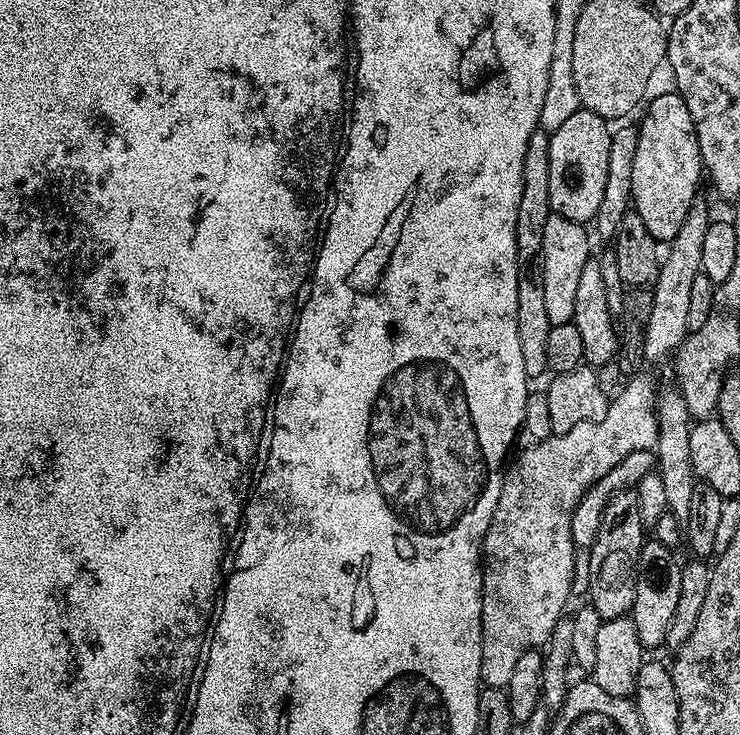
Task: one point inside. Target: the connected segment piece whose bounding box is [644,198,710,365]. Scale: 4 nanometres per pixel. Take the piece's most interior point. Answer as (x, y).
(667, 329)

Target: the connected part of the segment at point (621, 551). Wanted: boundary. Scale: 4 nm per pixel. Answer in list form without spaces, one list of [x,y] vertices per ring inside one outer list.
[[[627,488],[619,492],[606,506],[606,514],[602,514],[602,526],[598,530],[598,538],[594,538],[592,547],[588,549],[588,593],[592,598],[590,607],[598,610],[601,620],[613,620],[619,616],[627,616],[634,606],[634,594],[638,586],[638,570],[640,569],[640,547],[644,545],[646,529],[638,510],[638,494],[635,488]]]

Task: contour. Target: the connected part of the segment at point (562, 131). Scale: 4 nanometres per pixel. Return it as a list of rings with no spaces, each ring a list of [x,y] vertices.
[[[581,107],[563,126],[558,126],[558,130],[549,135],[550,206],[555,215],[583,225],[595,221],[602,193],[606,191],[612,134],[609,121]]]

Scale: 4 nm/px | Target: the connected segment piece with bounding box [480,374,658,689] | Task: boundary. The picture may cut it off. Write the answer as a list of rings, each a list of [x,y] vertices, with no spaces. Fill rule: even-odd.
[[[644,374],[629,379],[615,394],[606,410],[606,418],[598,422],[582,422],[569,432],[558,432],[545,440],[535,441],[503,473],[498,506],[490,518],[490,526],[482,545],[484,569],[484,601],[482,602],[482,666],[480,679],[487,687],[507,689],[514,666],[522,654],[543,649],[554,634],[556,623],[565,615],[564,607],[572,596],[576,543],[570,534],[570,518],[578,502],[604,474],[610,474],[626,454],[634,450],[655,449],[658,438],[656,393]]]

